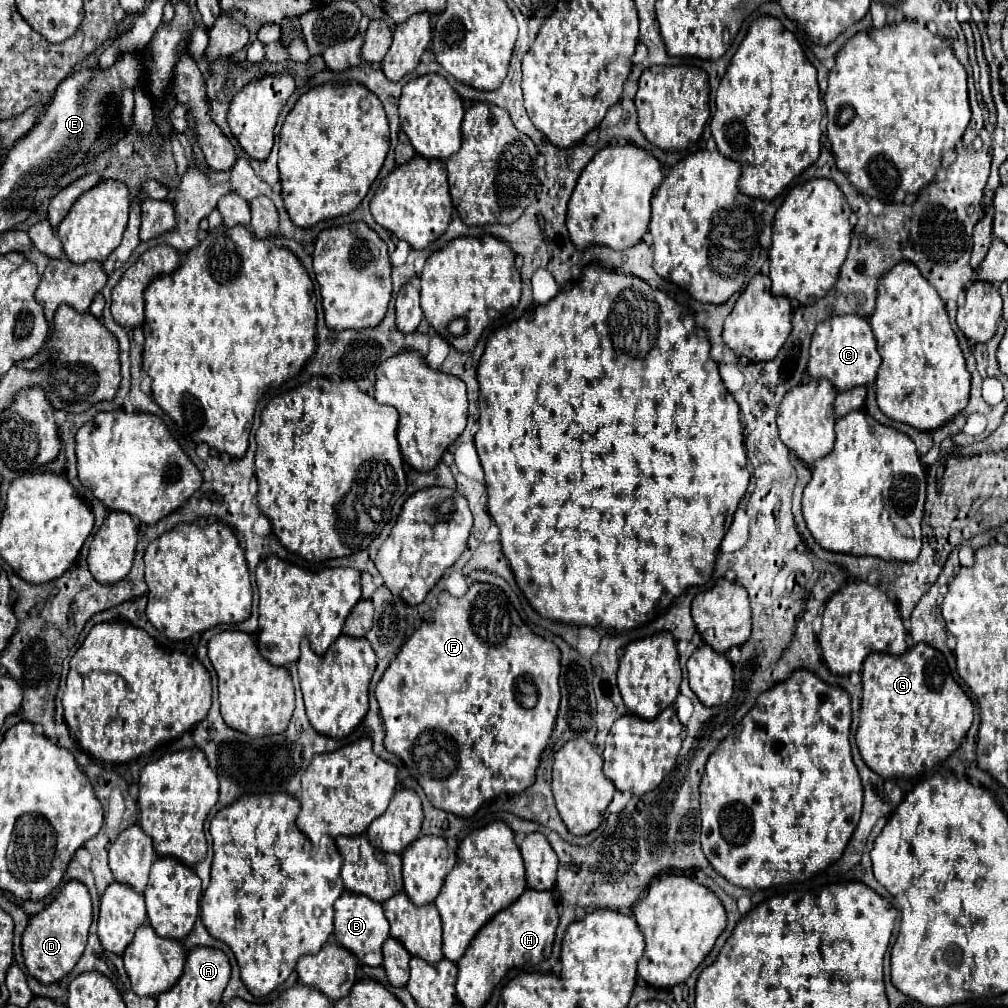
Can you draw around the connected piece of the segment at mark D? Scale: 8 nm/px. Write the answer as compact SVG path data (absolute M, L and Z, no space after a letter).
M69 881L41 913L29 919L29 925L23 933L21 947L29 975L33 975L39 983L45 985L65 977L77 965L77 961L85 951L91 921L93 921L93 907L89 891L79 881Z

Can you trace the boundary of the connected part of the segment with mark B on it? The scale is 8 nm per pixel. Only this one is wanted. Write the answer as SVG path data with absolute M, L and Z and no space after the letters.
M345 891L334 903L334 935L337 943L345 949L349 949L363 965L379 967L383 963L381 945L389 939L389 921L381 909L381 903L365 897Z

